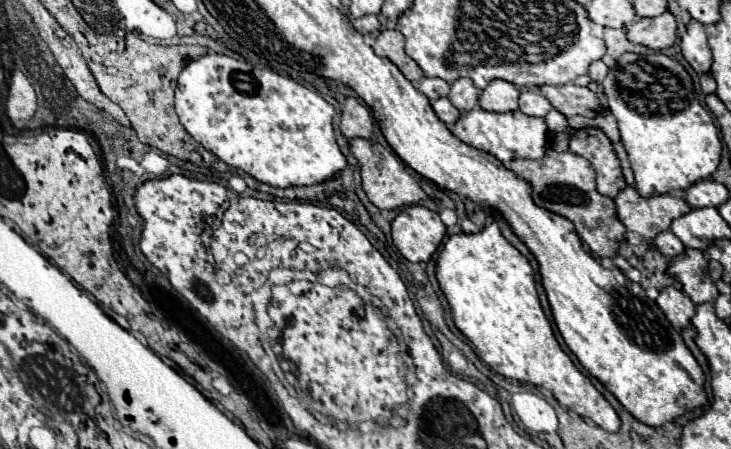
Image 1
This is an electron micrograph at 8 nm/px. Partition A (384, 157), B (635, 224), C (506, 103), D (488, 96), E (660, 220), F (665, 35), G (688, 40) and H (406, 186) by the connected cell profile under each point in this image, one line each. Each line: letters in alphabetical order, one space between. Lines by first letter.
A H
B E
C D
F
G

